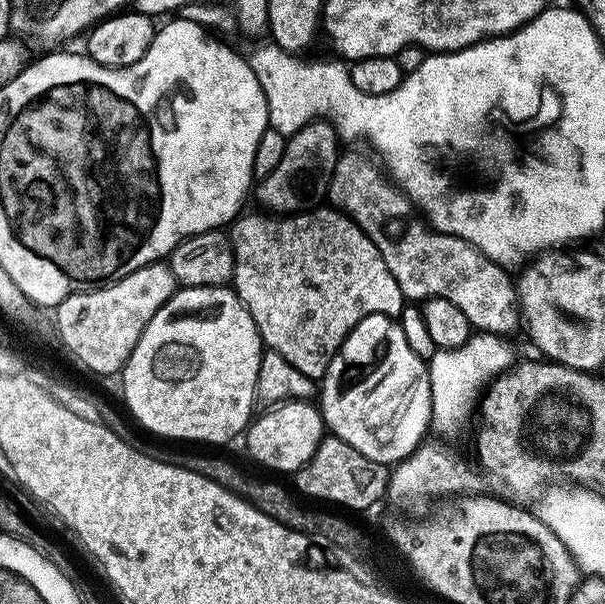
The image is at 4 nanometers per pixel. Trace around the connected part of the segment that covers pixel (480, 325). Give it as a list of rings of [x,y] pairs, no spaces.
[[[346,150],[339,154],[330,178],[329,202],[345,211],[368,233],[407,300],[452,301],[468,317],[471,328],[482,333],[501,332],[501,327],[509,325],[510,314],[516,311],[516,287],[512,279],[498,268],[501,266],[495,260],[486,258],[468,241],[437,231],[429,222],[414,219],[415,204],[401,186],[392,182],[379,160],[370,155]]]

